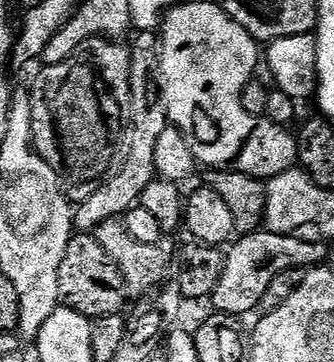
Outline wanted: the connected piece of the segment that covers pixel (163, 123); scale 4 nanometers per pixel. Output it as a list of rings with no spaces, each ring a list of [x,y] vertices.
[[[157,32],[138,33],[130,51],[130,107],[128,110],[128,132],[124,137],[126,158],[121,158],[116,172],[107,177],[105,183],[88,199],[74,209],[74,227],[78,233],[93,234],[101,221],[121,218],[128,210],[139,204],[144,195],[144,187],[156,179],[154,156],[160,131],[168,128],[166,109],[162,106],[160,88],[160,37]]]

